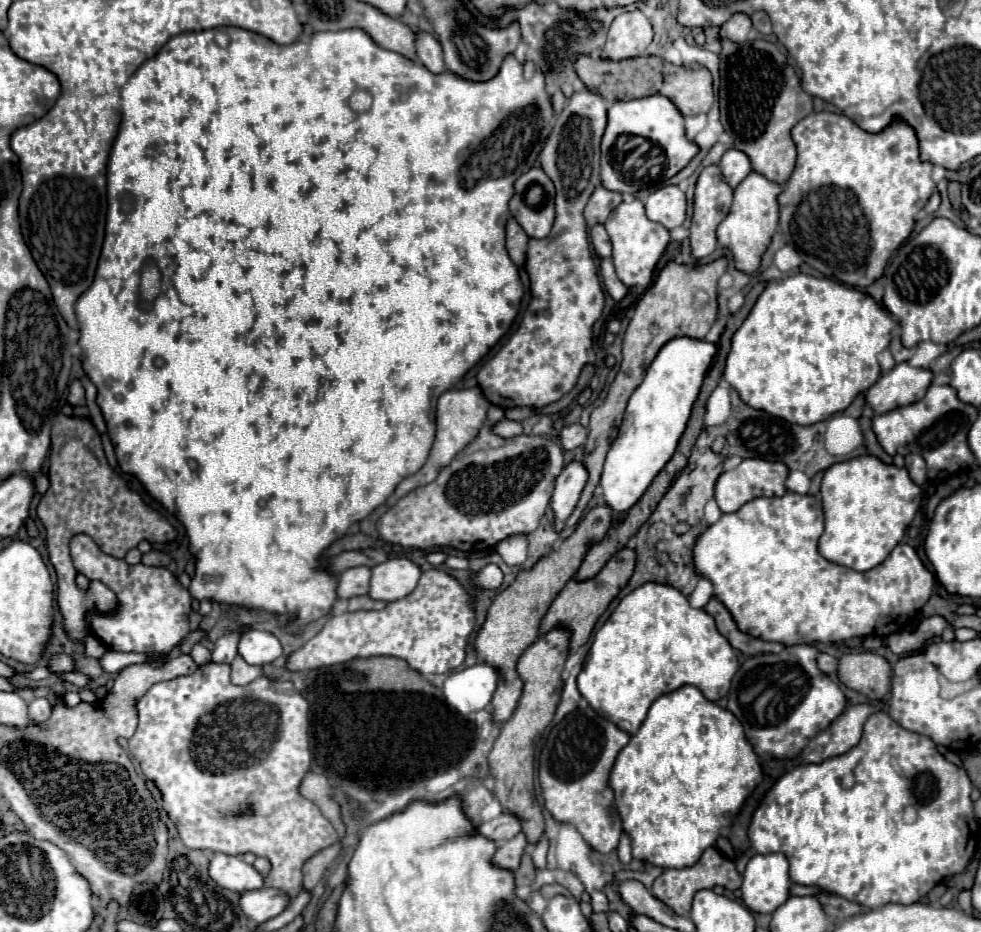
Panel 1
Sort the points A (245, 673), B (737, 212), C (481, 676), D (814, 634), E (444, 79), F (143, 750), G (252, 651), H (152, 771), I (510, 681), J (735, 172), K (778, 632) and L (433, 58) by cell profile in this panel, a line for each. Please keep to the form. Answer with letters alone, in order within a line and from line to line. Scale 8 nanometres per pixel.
A
B
C
D K
E
F H
G
I
J
L

